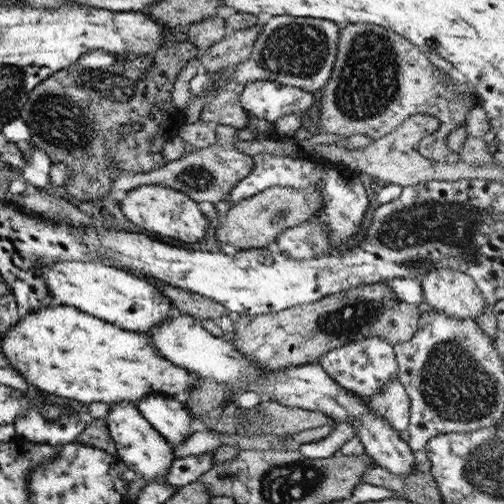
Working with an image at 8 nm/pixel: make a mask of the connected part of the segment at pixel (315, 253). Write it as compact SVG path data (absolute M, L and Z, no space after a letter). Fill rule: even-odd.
M313 215L308 221L282 232L273 247L292 260L304 260L322 256L329 250L329 242L328 227Z

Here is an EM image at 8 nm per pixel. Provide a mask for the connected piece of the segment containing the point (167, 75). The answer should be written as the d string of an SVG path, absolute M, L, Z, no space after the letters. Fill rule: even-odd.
M165 29L165 40L163 40L162 48L159 46L159 49L155 50L154 54L151 52L150 56L134 56L134 54L124 56L124 76L120 74L120 66L118 66L118 70L114 70L114 64L118 64L118 62L116 62L116 58L114 58L112 54L106 54L106 52L102 50L94 50L83 54L74 64L72 64L72 66L55 72L52 76L49 76L44 82L41 82L36 88L34 88L32 92L28 93L26 104L22 107L20 116L31 128L30 144L33 147L38 147L44 150L53 164L64 163L66 167L72 169L72 180L68 180L68 184L64 187L64 192L68 192L72 197L82 201L98 200L98 198L102 200L104 196L109 195L111 190L112 175L110 174L110 170L108 170L108 165L110 165L110 163L116 165L116 167L122 170L122 172L134 172L136 174L160 170L160 168L164 168L164 166L170 164L170 162L164 159L162 150L164 150L165 142L169 141L172 137L178 136L179 130L183 126L183 111L179 110L179 108L173 103L172 88L174 88L174 83L176 82L178 75L181 73L182 68L188 64L189 60L192 60L192 58L198 56L200 53L200 49L190 42L189 36L184 29L174 31L168 31L168 29ZM125 125L130 125L131 132L120 132L120 128Z

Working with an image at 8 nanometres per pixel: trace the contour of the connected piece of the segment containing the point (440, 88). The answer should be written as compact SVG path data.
M349 23L341 25L339 31L338 52L332 76L323 88L318 113L318 126L322 133L341 134L344 137L366 134L370 138L379 139L392 134L407 118L426 114L437 118L439 127L436 132L419 139L418 152L427 160L438 164L451 166L460 161L458 151L449 149L447 136L455 128L464 126L467 114L473 108L467 100L474 95L475 88L452 80L448 73L430 63L428 53L392 30L375 24Z

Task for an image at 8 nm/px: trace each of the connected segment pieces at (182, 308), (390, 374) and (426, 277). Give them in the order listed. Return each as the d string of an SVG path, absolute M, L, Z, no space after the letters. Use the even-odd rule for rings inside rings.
M136 274L146 279L149 283L156 285L156 288L162 292L162 296L166 296L173 308L177 312L190 315L197 319L213 319L219 320L221 316L226 316L230 312L219 304L217 301L212 301L207 297L202 297L200 294L187 292L186 290L176 289L174 286L153 280L149 276Z
M371 336L364 340L351 342L340 348L330 349L318 362L326 374L329 374L338 386L345 388L354 396L359 396L363 402L368 404L371 396L380 392L391 380L398 379L398 363L395 359L395 345L386 342L379 336Z
M434 269L419 276L427 308L459 319L474 319L487 306L486 300L465 272Z

